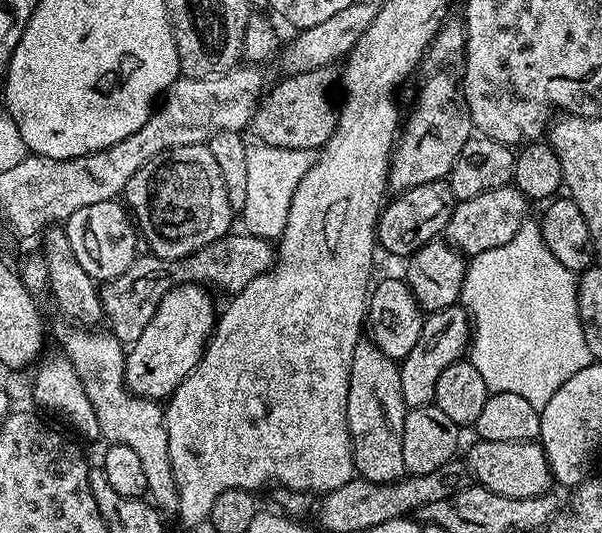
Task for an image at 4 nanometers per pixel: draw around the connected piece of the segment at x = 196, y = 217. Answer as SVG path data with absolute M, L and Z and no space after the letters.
M204 144L174 148L150 160L150 164L138 168L138 172L130 176L130 184L126 184L122 198L138 227L143 245L145 242L148 245L145 247L157 258L165 260L188 258L195 250L200 250L206 244L223 238L233 229L234 211L226 196L226 184L222 180L222 172L218 172L218 163Z

